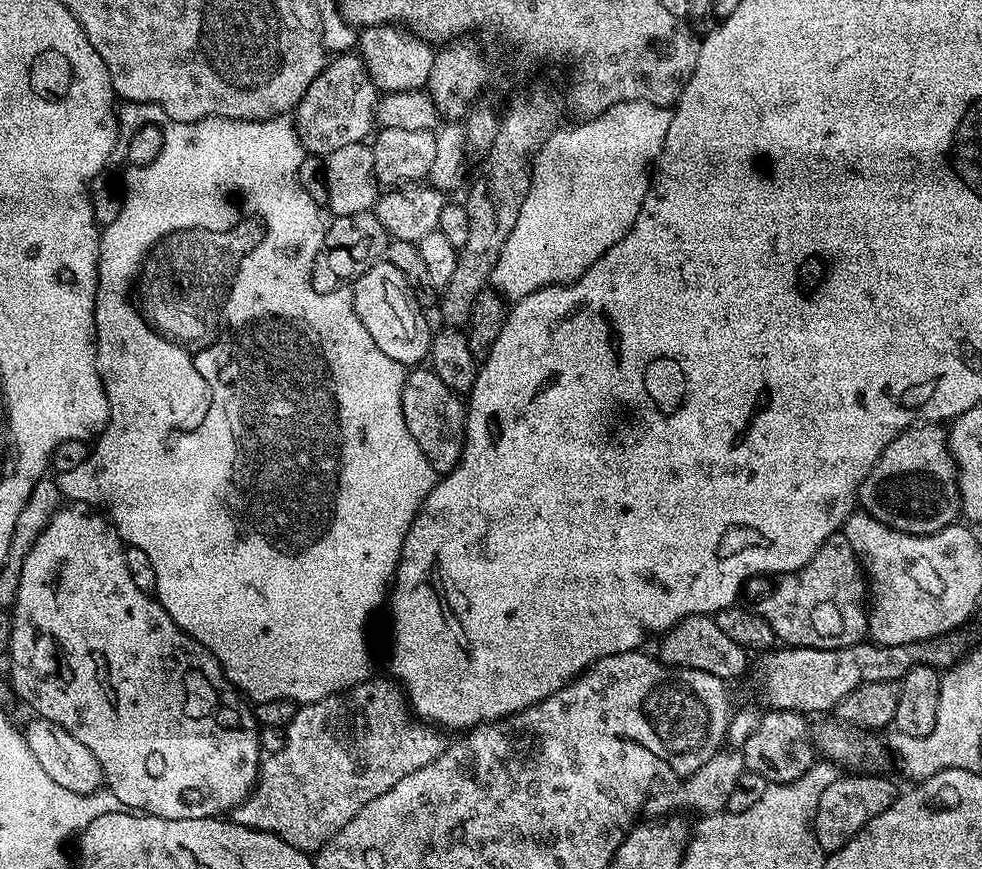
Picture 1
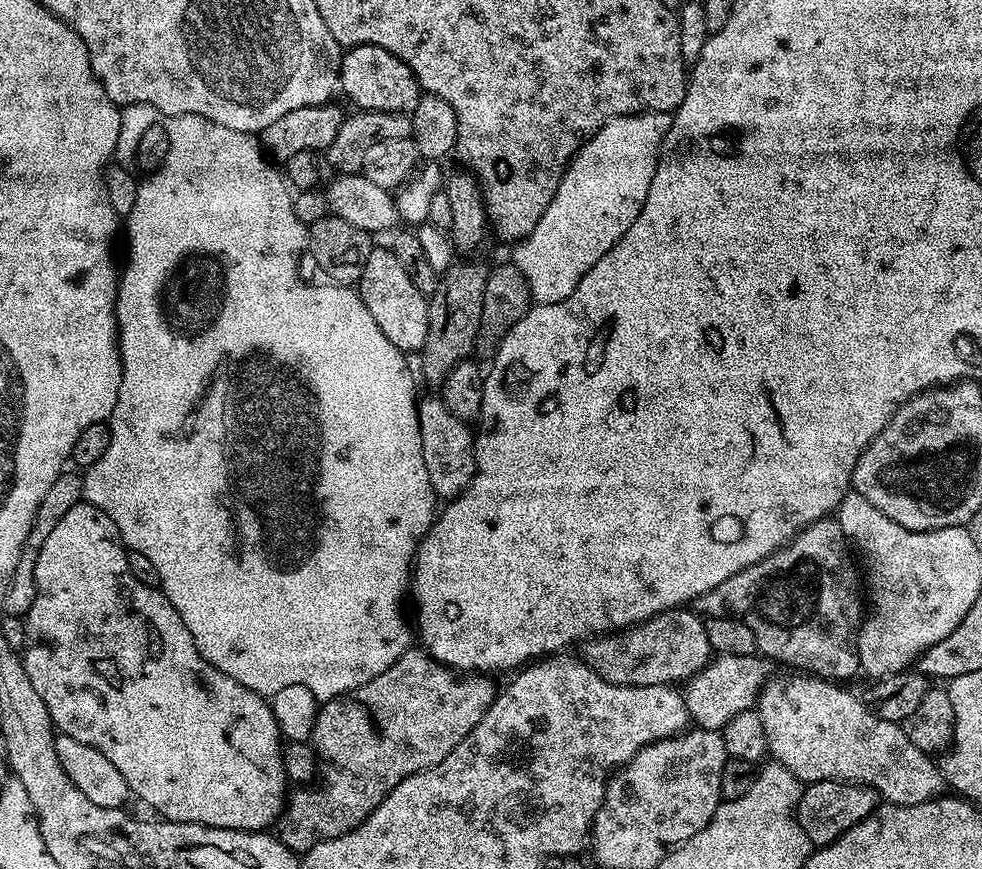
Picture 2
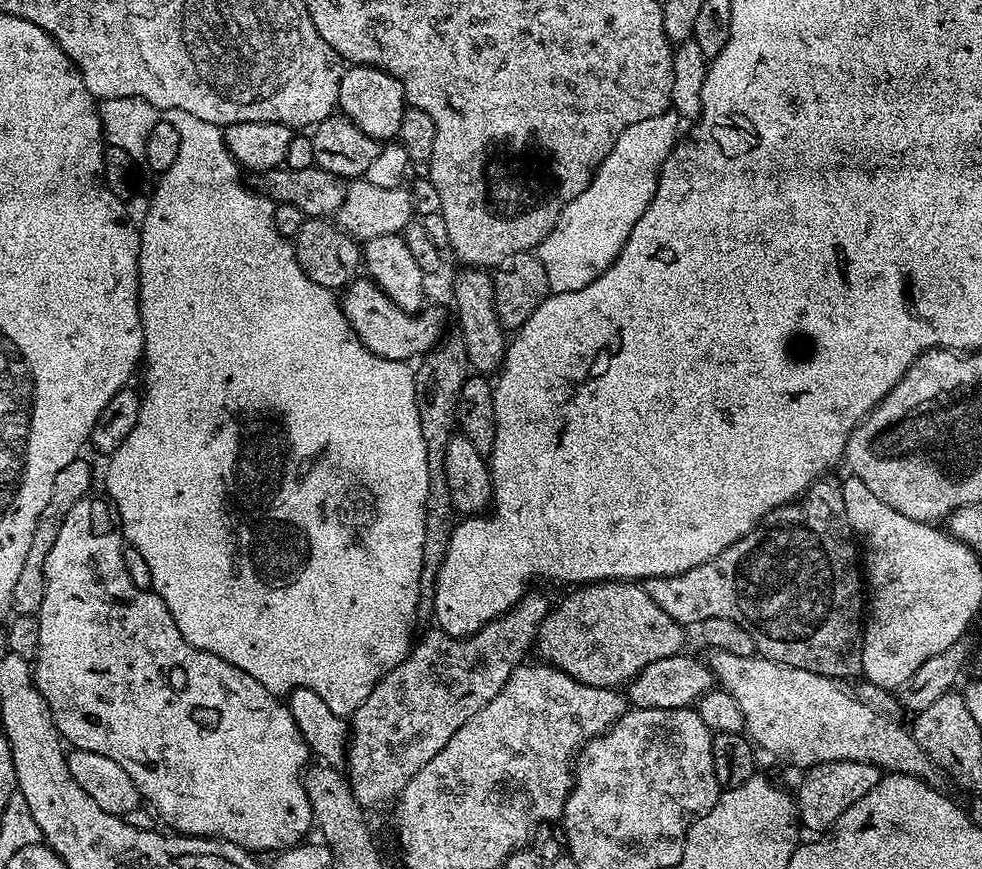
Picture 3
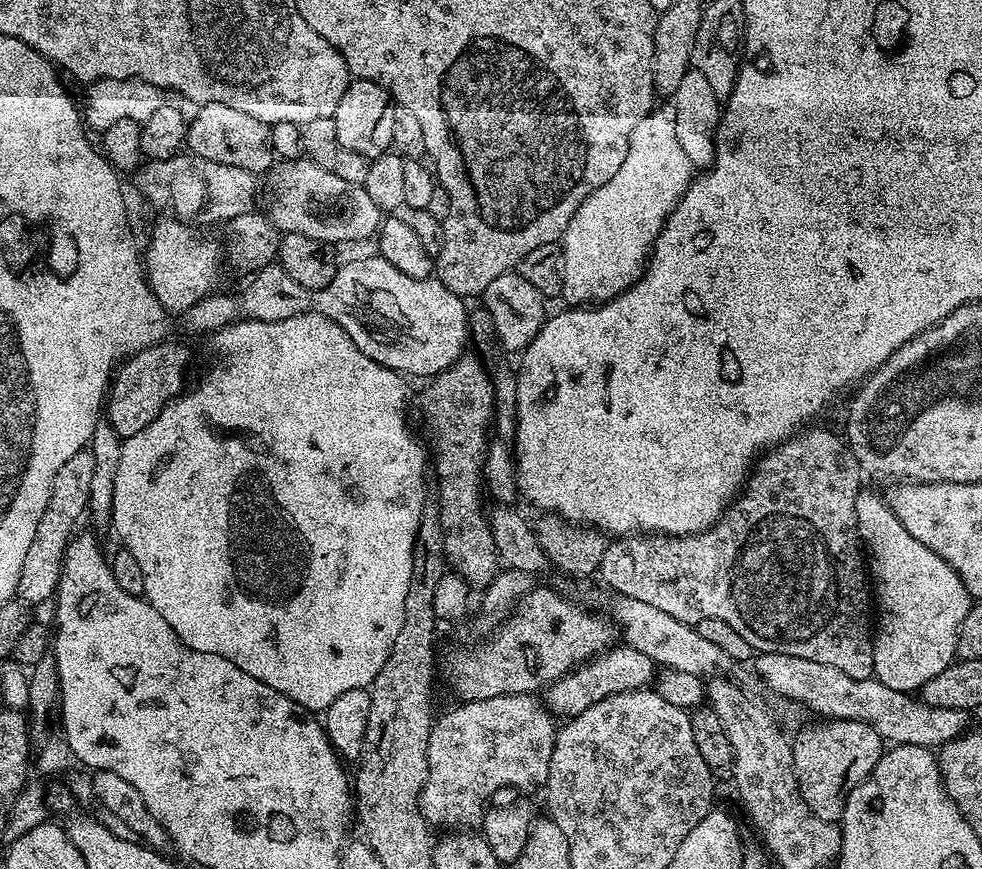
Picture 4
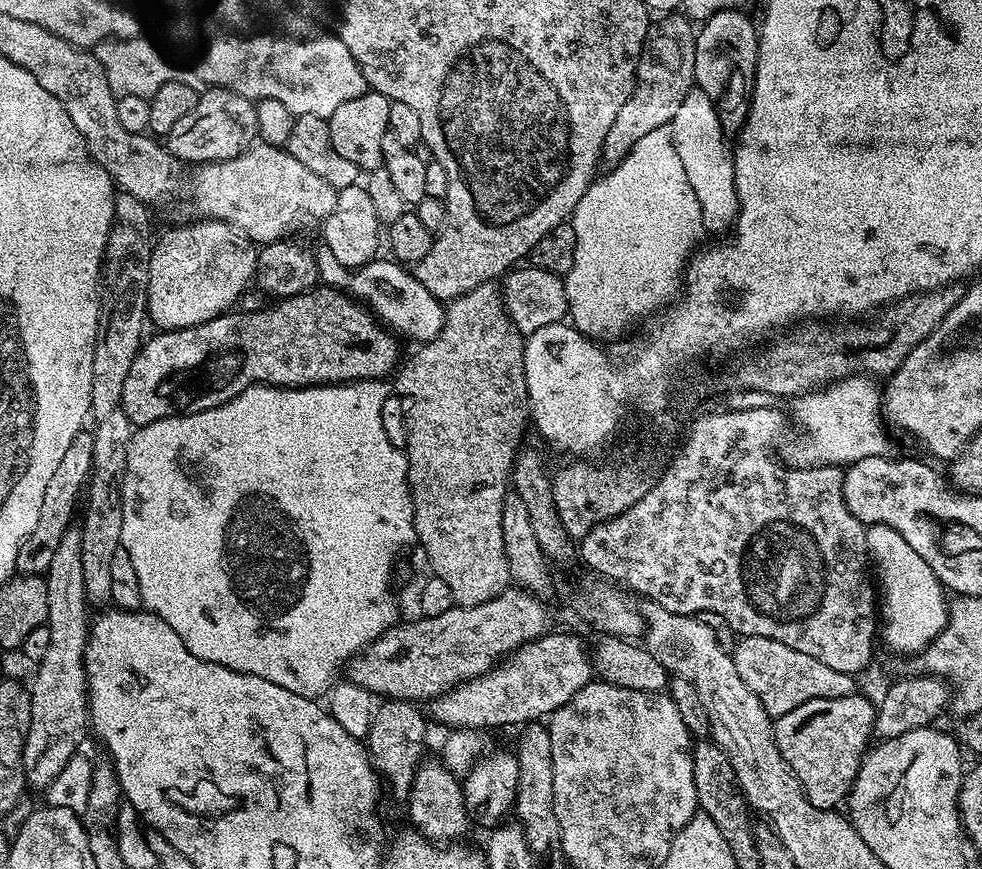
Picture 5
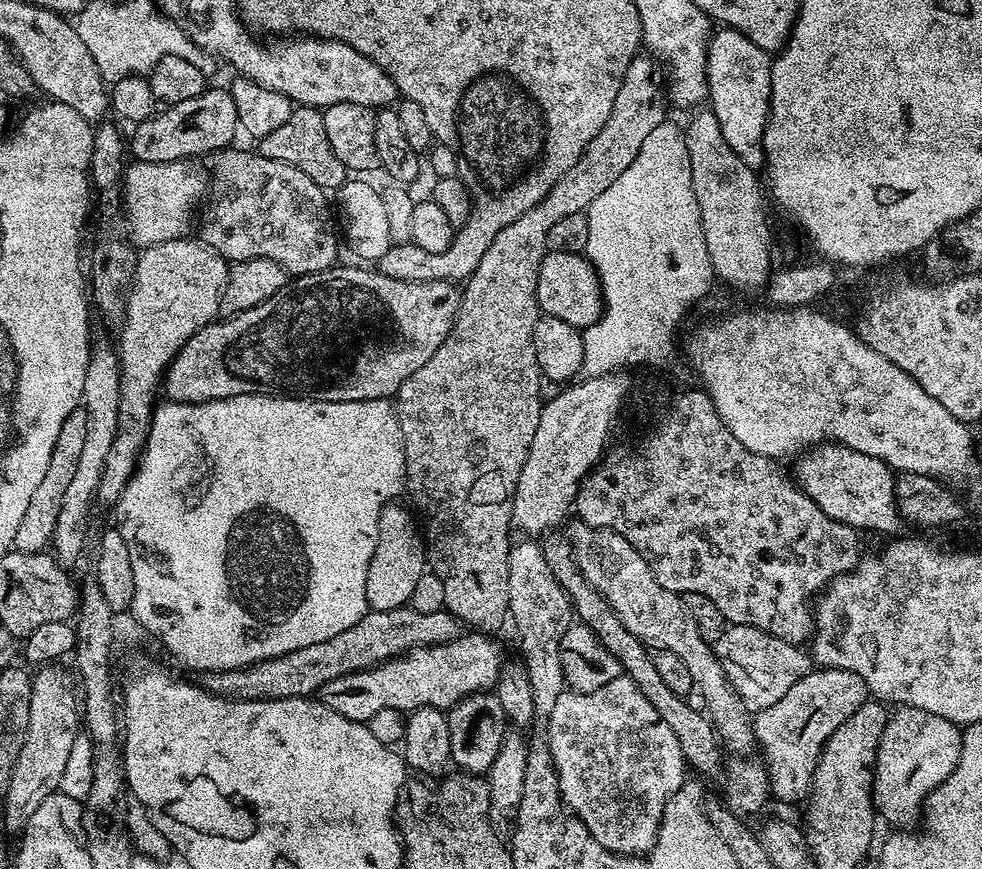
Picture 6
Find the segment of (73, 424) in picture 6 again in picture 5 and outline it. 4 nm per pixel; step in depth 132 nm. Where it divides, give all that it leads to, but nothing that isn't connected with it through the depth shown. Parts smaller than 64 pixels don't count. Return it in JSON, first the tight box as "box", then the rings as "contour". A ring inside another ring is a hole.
{"box":[16,430,94,576],"contour":[[[82,430],[70,442],[62,462],[54,469],[54,475],[46,486],[46,494],[42,494],[42,510],[38,514],[38,523],[34,525],[34,534],[22,542],[16,559],[16,572],[21,576],[44,576],[50,570],[50,562],[58,551],[58,542],[62,542],[62,534],[73,525],[72,515],[77,515],[78,505],[82,500],[89,476],[92,475],[92,459],[94,458],[94,438],[91,431]]]}

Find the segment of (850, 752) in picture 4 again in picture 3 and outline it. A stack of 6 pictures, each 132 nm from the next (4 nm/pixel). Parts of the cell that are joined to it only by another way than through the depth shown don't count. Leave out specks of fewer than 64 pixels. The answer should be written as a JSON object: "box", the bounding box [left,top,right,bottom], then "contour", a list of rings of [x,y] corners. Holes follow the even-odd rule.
{"box":[794,760,881,834],"contour":[[[853,760],[815,764],[813,768],[803,773],[804,781],[800,784],[800,793],[795,793],[794,796],[799,823],[816,832],[812,834],[823,833],[831,828],[846,810],[850,810],[850,806],[854,806],[858,798],[870,794],[870,790],[878,786],[881,775],[881,769],[875,764],[863,764]]]}

